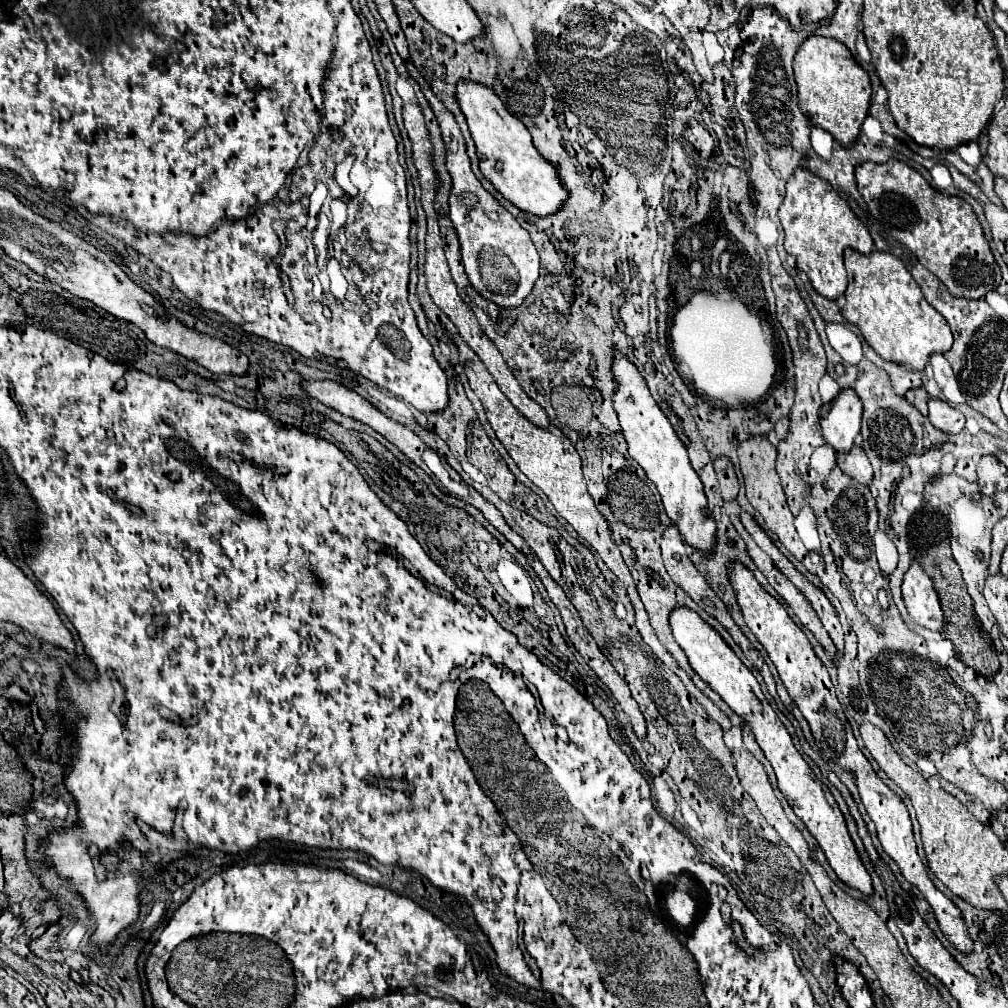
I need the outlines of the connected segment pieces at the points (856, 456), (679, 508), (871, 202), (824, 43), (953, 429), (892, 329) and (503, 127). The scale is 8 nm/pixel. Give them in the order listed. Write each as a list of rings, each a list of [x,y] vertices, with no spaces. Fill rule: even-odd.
[[[854,446],[848,454],[838,454],[838,468],[846,476],[858,480],[864,486],[870,486],[870,482],[872,482],[872,466],[870,466],[864,450],[858,446]]]
[[[614,350],[614,362],[612,362],[612,374],[614,374],[614,410],[618,414],[622,434],[628,442],[628,454],[642,466],[646,476],[656,484],[662,504],[670,520],[676,524],[684,540],[702,550],[702,552],[712,552],[714,542],[716,542],[716,524],[714,518],[708,510],[708,502],[702,490],[702,482],[694,468],[690,466],[688,452],[682,444],[682,440],[676,436],[670,420],[664,416],[660,406],[654,402],[642,374],[638,368],[622,354],[620,350]]]
[[[898,158],[886,164],[862,162],[854,170],[856,184],[864,196],[870,214],[886,228],[886,232],[906,246],[918,262],[938,276],[940,282],[958,298],[984,298],[1002,280],[982,226],[970,204],[960,198],[944,196],[934,190],[916,170]]]
[[[810,36],[806,42],[802,42],[794,56],[794,76],[798,84],[798,106],[802,114],[806,114],[814,126],[830,132],[842,146],[854,142],[860,134],[864,118],[868,116],[872,88],[866,70],[854,62],[850,50],[838,40],[826,36]]]
[[[928,400],[928,418],[934,428],[946,434],[958,434],[964,430],[964,414],[942,400]]]
[[[852,248],[844,250],[848,272],[848,288],[844,292],[846,306],[842,316],[858,326],[868,346],[888,362],[910,370],[924,370],[930,354],[944,354],[952,346],[950,326],[922,296],[920,286],[912,280],[904,262],[890,252],[860,254]]]
[[[458,82],[456,100],[466,116],[472,140],[476,144],[480,170],[492,182],[492,186],[520,210],[538,216],[558,212],[568,194],[560,186],[554,166],[538,154],[526,126],[504,108],[494,90],[490,90],[490,86],[482,86],[480,82]],[[496,160],[502,160],[502,170],[494,170]]]

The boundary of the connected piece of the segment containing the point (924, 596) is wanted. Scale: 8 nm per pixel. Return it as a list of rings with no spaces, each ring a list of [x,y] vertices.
[[[914,562],[904,574],[902,598],[904,598],[910,618],[916,624],[928,630],[942,628],[944,616],[942,616],[942,608],[938,602],[938,592],[934,590],[932,580],[926,576],[926,572],[920,568],[918,562]]]

